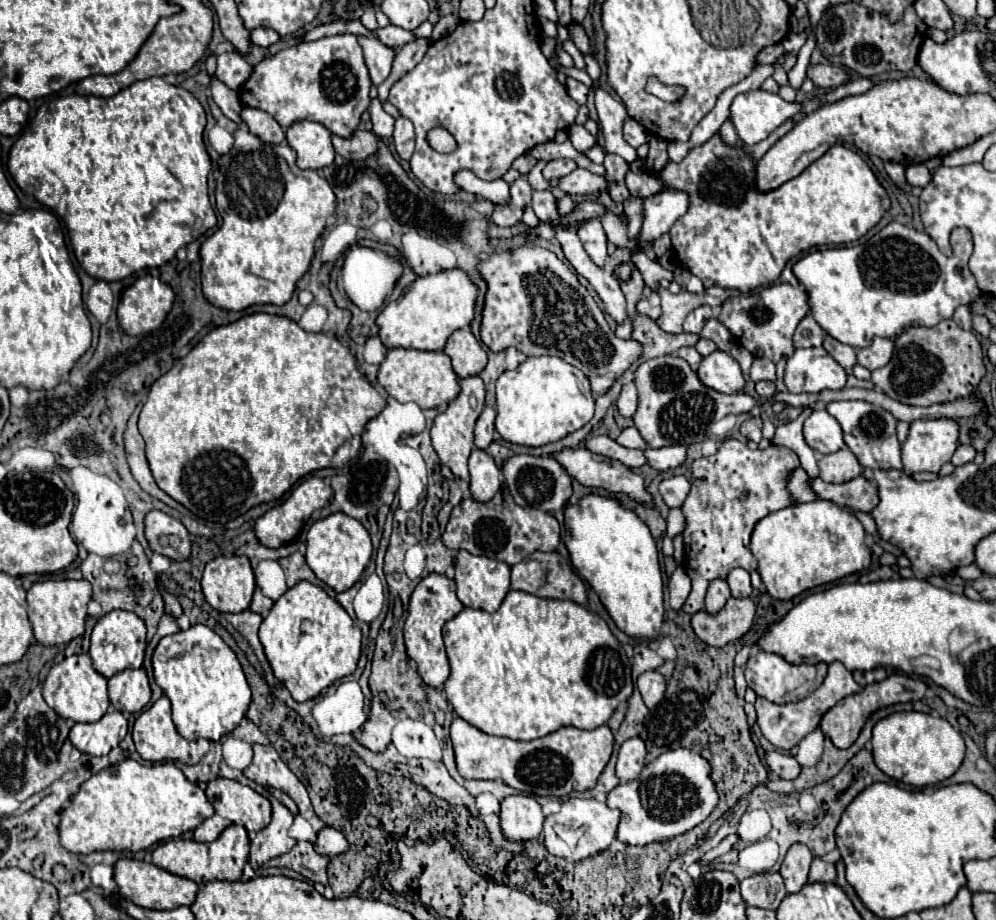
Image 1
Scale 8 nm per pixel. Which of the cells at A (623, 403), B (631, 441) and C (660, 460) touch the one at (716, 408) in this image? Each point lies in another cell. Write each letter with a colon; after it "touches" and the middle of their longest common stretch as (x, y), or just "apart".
A: touches (637, 398)
B: touches (640, 435)
C: touches (666, 445)

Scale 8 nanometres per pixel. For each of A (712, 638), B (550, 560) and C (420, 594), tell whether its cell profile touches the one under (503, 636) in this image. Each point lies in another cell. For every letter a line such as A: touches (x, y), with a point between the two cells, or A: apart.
A: apart
B: touches (548, 598)
C: touches (445, 646)

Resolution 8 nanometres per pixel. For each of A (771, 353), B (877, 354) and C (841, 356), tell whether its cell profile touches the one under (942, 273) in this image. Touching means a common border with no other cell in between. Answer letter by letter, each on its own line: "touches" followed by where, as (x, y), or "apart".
A: touches (807, 296)
B: touches (873, 338)
C: touches (840, 341)

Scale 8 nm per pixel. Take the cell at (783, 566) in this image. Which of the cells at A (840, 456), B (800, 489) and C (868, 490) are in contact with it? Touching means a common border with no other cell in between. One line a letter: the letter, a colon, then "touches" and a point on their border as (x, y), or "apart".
A: apart
B: touches (805, 502)
C: touches (833, 502)

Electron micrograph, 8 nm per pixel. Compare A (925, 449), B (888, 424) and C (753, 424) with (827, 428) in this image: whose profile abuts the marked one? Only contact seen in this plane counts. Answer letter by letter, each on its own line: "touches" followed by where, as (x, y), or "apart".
A: apart
B: touches (836, 422)
C: apart

